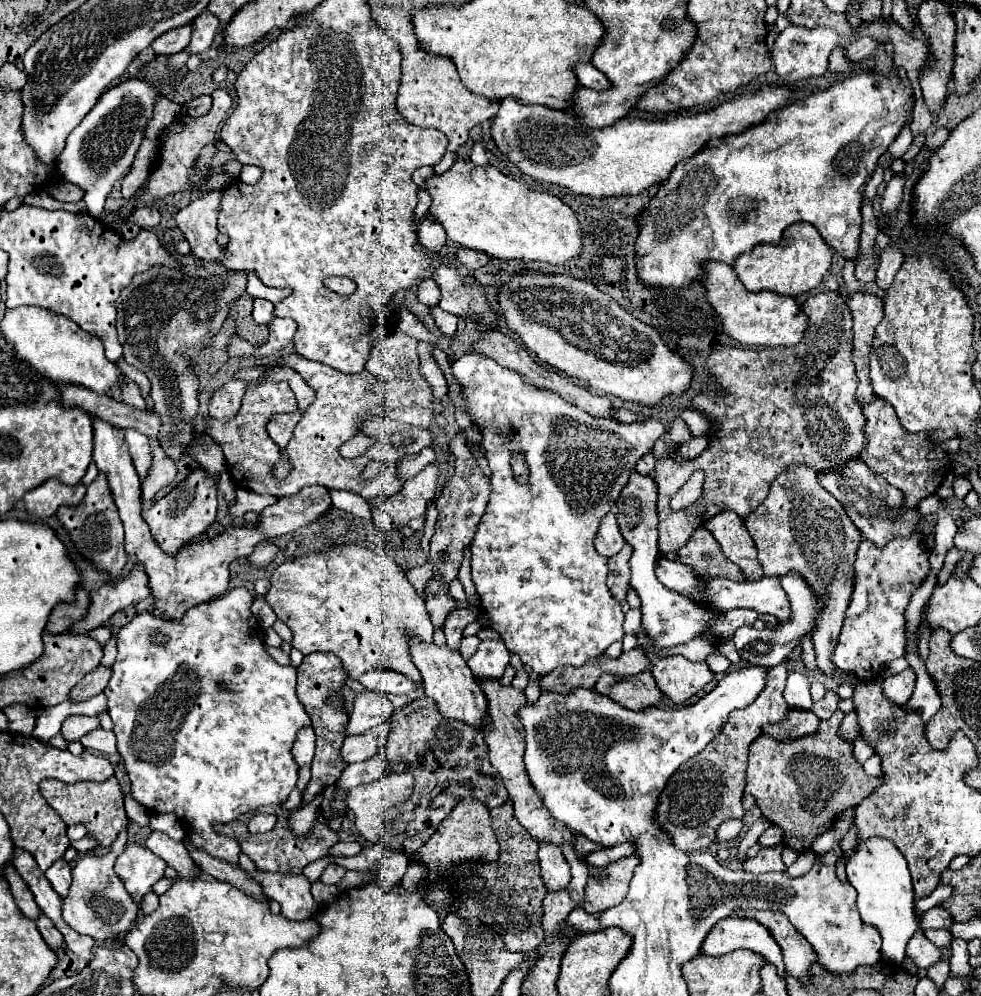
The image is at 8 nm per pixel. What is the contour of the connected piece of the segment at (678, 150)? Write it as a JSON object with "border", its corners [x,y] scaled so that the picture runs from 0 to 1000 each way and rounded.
{"border":[[[778,86],[774,92],[755,94],[717,114],[668,122],[633,118],[627,127],[613,131],[592,127],[580,112],[560,110],[558,106],[535,106],[523,98],[515,98],[503,120],[501,135],[511,153],[543,181],[570,185],[586,195],[598,195],[604,199],[633,195],[647,197],[666,185],[678,183],[690,163],[708,157],[725,139],[751,135],[778,122],[784,112],[800,106],[804,98],[806,92],[800,88]]]}

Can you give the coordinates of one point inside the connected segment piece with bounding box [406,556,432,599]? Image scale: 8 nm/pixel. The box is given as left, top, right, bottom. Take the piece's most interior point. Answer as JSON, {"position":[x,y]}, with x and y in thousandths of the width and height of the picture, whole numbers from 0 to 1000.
{"position":[427,578]}

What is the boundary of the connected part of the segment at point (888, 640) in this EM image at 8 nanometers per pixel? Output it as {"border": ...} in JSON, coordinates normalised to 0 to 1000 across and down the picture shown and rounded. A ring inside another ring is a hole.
{"border":[[[937,534],[927,540],[910,540],[900,550],[880,542],[872,562],[872,592],[847,665],[859,675],[872,677],[878,685],[890,685],[904,665],[920,661],[925,657],[923,610],[929,596],[945,582],[947,572],[947,552]]]}

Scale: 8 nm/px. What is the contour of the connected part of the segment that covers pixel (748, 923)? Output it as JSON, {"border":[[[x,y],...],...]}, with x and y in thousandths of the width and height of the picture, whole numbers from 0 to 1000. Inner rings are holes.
{"border":[[[745,920],[735,924],[717,946],[715,956],[721,960],[735,960],[747,954],[768,954],[776,960],[780,960],[794,976],[796,984],[800,984],[800,968],[796,960],[796,952],[790,946],[788,940],[784,940],[784,934],[766,922],[753,922]]]}

